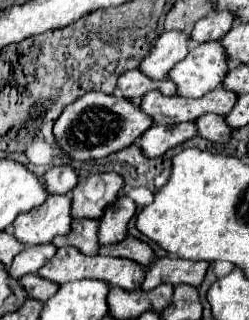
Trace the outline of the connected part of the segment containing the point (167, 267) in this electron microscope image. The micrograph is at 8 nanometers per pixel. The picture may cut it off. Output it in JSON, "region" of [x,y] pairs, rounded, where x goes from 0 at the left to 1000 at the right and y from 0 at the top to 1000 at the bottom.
{"region":[[[643,803],[586,841],[586,872],[570,884],[578,909],[635,897],[643,884],[683,891],[771,891],[795,897],[835,847],[827,816],[747,816],[707,803]]]}

